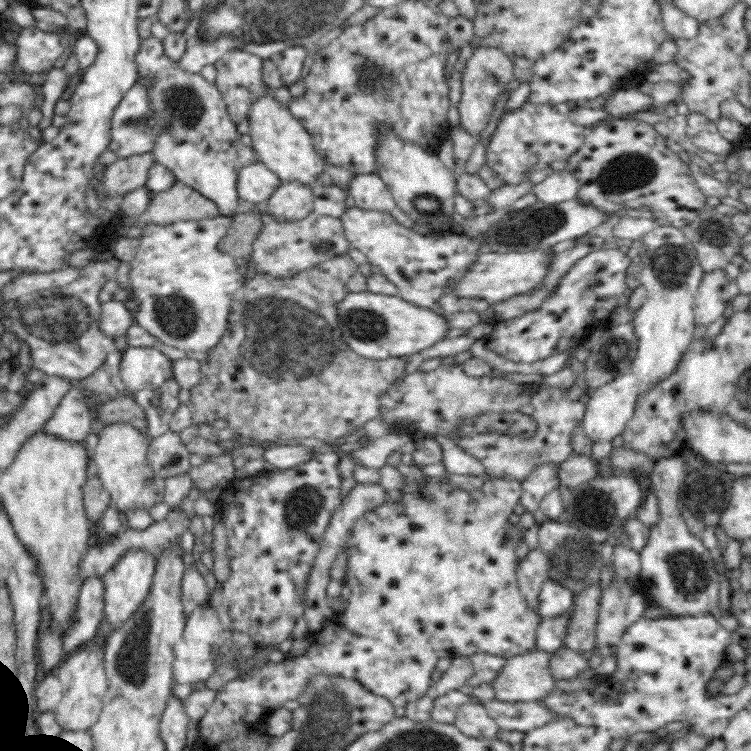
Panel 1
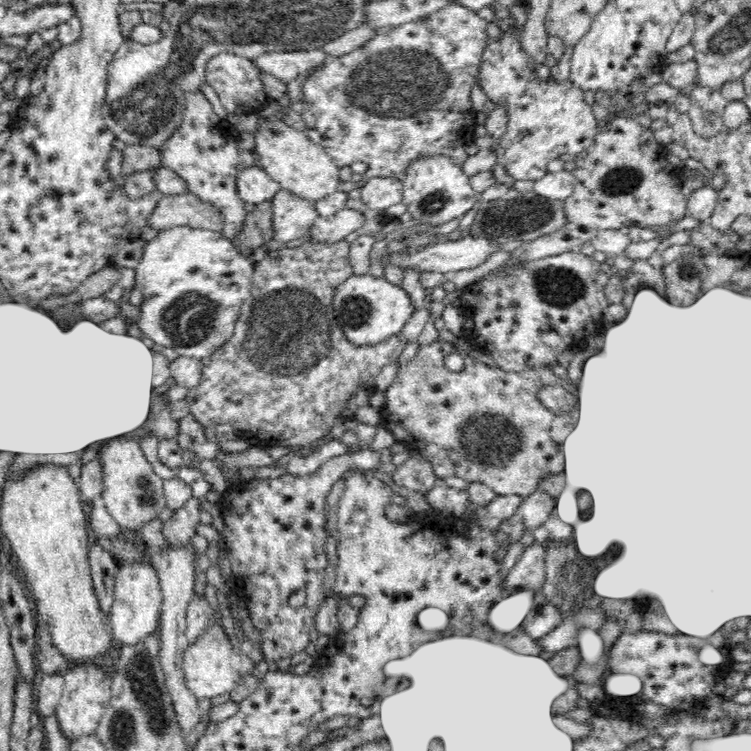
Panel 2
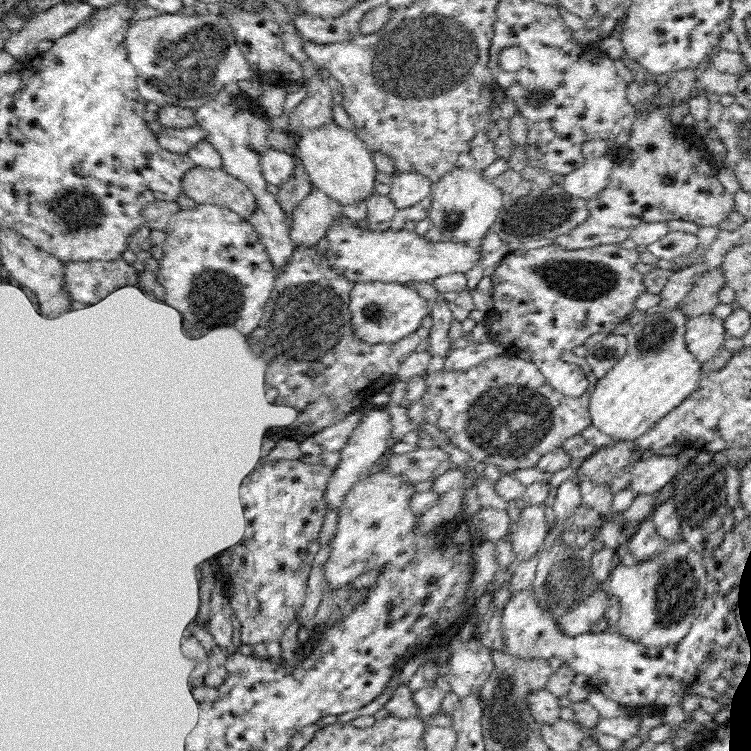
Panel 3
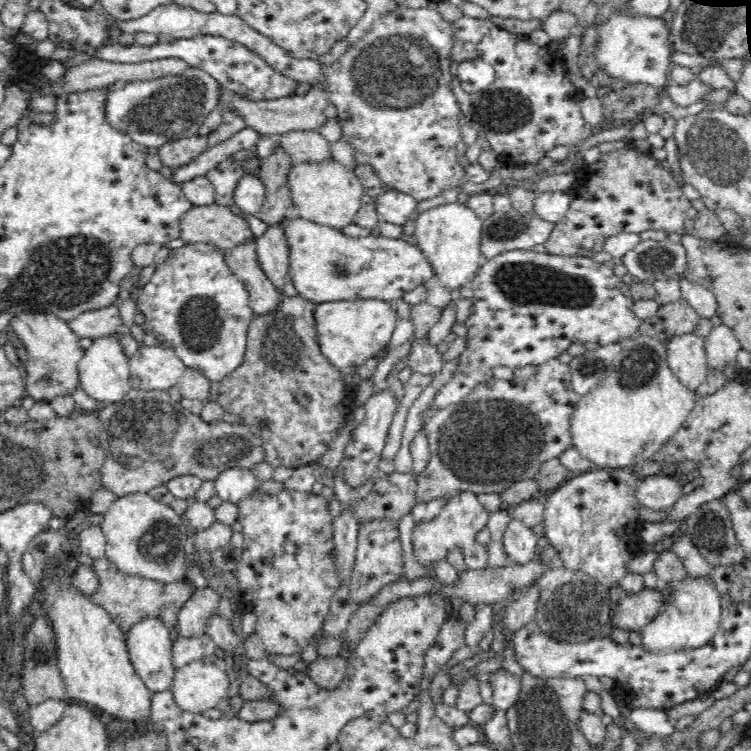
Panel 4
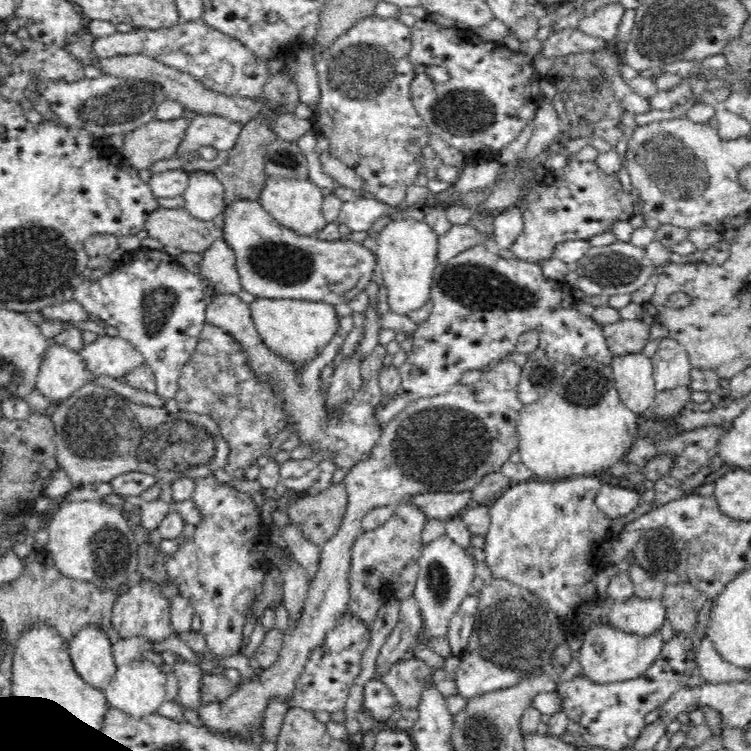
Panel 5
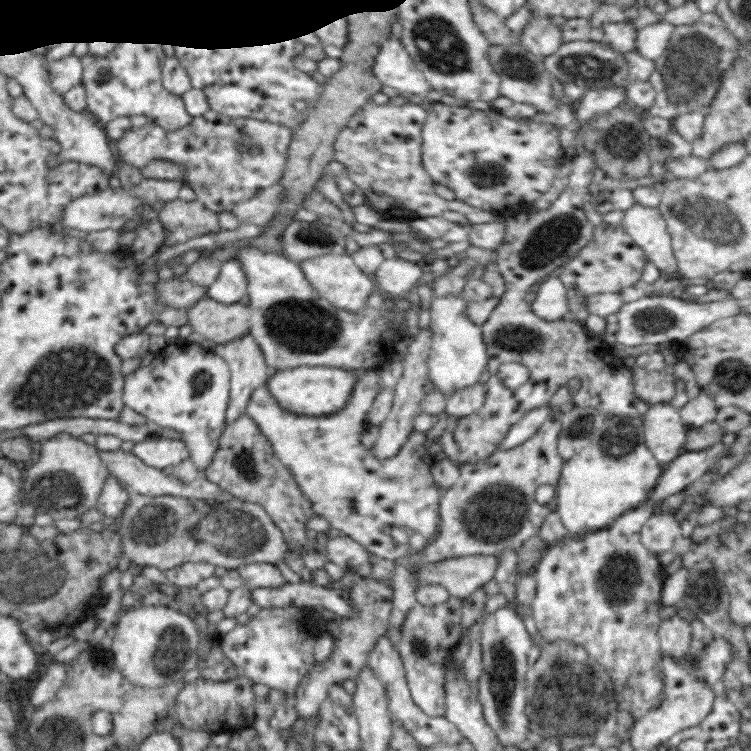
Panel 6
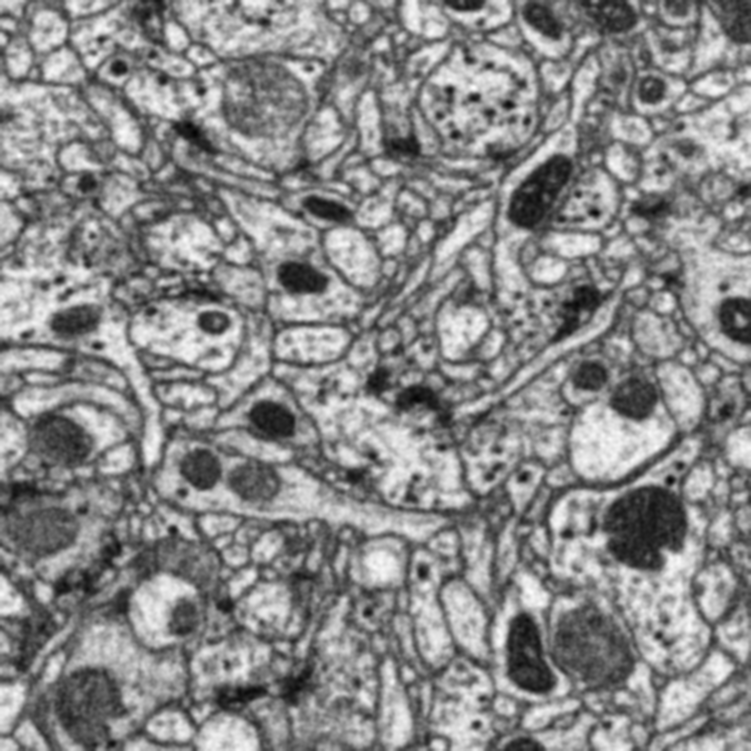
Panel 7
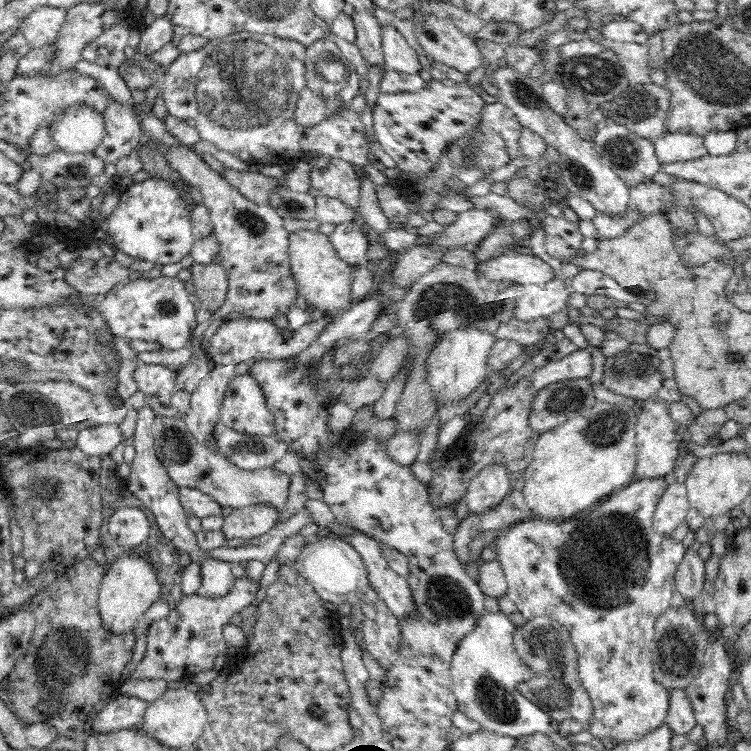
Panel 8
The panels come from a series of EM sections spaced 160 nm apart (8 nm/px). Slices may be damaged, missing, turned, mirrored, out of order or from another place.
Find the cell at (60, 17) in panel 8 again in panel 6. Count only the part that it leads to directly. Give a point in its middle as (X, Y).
(67, 73)

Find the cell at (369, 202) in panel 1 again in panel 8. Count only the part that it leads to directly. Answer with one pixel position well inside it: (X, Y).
(351, 243)

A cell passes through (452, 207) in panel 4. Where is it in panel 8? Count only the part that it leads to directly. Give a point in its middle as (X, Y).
(459, 360)

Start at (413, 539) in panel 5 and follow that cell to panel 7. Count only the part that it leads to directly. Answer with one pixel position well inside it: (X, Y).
(427, 572)

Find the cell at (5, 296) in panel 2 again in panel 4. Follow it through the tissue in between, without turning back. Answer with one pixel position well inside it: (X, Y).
(53, 351)

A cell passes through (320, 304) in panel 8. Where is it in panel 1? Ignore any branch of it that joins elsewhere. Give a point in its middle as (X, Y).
(280, 142)

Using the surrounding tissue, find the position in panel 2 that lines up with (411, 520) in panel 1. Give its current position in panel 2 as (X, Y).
(405, 530)

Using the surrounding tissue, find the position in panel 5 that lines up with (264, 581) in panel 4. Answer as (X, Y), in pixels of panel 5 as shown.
(206, 574)

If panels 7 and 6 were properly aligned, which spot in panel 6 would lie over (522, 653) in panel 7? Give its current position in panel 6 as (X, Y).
(505, 715)

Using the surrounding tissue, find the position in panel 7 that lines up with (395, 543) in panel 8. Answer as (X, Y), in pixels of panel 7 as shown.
(446, 528)

